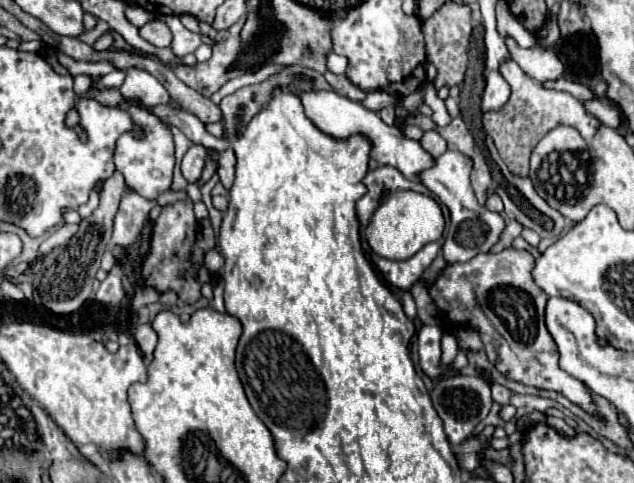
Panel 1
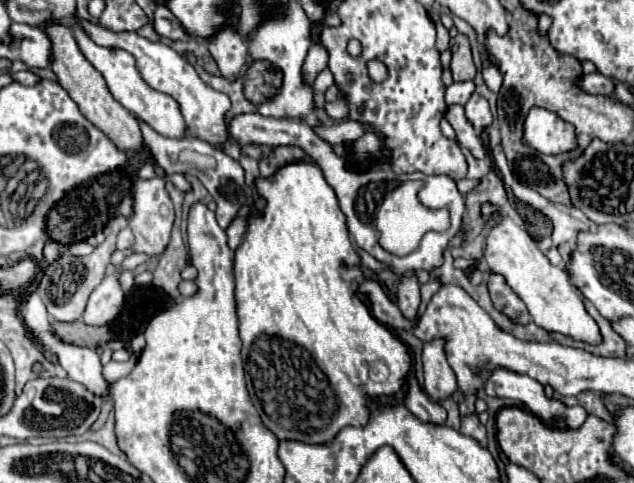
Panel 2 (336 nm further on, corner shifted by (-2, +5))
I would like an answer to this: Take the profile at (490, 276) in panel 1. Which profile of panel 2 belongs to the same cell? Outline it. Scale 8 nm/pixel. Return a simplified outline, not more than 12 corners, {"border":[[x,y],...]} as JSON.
{"border":[[490,275],[496,309],[526,325],[530,321],[522,299],[500,279]]}

